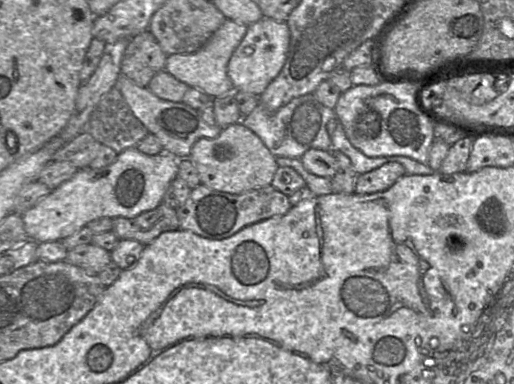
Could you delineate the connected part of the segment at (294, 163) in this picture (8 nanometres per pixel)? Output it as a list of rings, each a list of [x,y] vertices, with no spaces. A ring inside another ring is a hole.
[[[314,93],[296,97],[279,108],[276,112],[269,112],[259,103],[249,115],[242,117],[240,122],[262,140],[269,151],[276,157],[278,166],[293,168],[302,176],[306,182],[306,186],[308,186],[316,196],[332,193],[332,182],[331,178],[320,177],[305,170],[300,158],[309,149],[331,151],[331,148],[333,148],[336,151],[344,153],[350,159],[353,169],[357,174],[372,171],[388,162],[398,162],[402,164],[407,174],[411,175],[431,175],[435,173],[428,165],[424,165],[405,156],[366,156],[348,140],[334,109],[328,108],[320,103]],[[332,118],[336,118],[337,128],[330,137],[326,130],[326,124]]]

